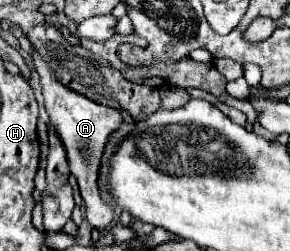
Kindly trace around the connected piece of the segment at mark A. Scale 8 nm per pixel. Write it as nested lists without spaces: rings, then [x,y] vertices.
[[[32,49],[32,63],[34,63],[34,69],[40,75],[40,81],[42,81],[42,93],[44,93],[44,99],[46,99],[46,111],[48,111],[48,117],[50,117],[50,125],[54,127],[54,133],[62,141],[70,173],[78,181],[80,195],[82,195],[84,205],[86,205],[86,221],[94,229],[104,231],[114,221],[114,207],[110,207],[100,197],[100,191],[98,191],[98,171],[100,171],[100,163],[102,163],[102,153],[104,153],[106,141],[108,141],[110,133],[120,127],[122,115],[118,111],[114,111],[112,107],[98,105],[92,99],[88,99],[88,97],[68,89],[66,85],[62,85],[56,79],[54,71],[48,67],[48,63],[36,53],[36,49]]]

